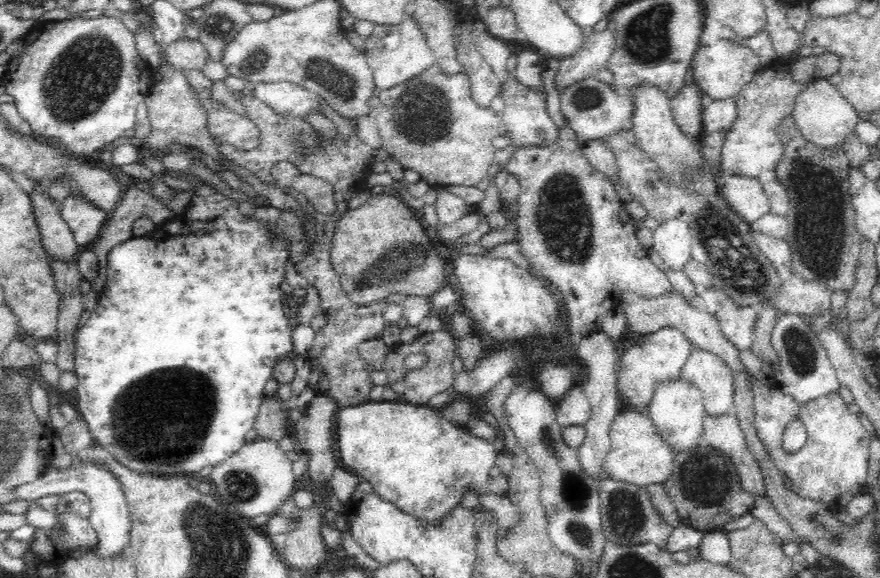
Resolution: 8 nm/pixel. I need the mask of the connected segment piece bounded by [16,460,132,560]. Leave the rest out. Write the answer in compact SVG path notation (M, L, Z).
M76 460L70 470L58 472L54 468L48 468L40 478L36 478L32 484L16 488L20 500L34 502L38 498L50 496L50 494L70 494L70 492L84 492L90 502L92 502L92 528L96 530L98 544L88 548L88 552L94 552L102 560L114 560L120 554L130 554L130 510L128 510L128 500L124 496L120 480L104 466L98 464L88 464L82 460Z

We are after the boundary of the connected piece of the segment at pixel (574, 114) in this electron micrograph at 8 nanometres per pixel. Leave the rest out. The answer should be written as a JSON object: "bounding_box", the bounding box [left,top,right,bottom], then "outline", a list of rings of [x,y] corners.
{"bounding_box":[560,76,636,144],"outline":[[[594,76],[570,84],[560,92],[560,114],[568,120],[568,126],[576,132],[576,144],[584,144],[590,140],[602,140],[612,134],[618,134],[620,130],[630,126],[630,118],[636,112],[636,102],[632,96],[616,96],[612,86],[606,86],[598,82]]]}

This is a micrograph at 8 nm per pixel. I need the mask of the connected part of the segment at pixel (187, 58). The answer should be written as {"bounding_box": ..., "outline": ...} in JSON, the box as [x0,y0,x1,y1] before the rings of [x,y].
{"bounding_box":[164,38,210,72],"outline":[[[184,38],[178,44],[164,46],[164,50],[166,50],[166,56],[172,60],[172,64],[182,72],[184,70],[202,72],[206,60],[210,58],[208,50],[206,50],[206,46],[202,42],[190,42],[188,38]]]}

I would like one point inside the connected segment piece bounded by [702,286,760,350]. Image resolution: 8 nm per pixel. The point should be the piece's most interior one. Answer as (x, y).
(737, 323)

